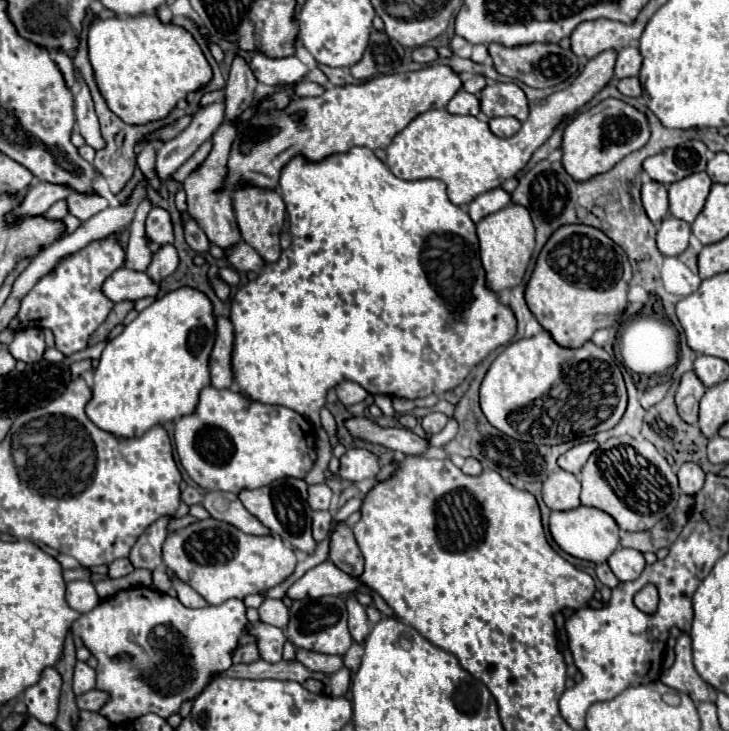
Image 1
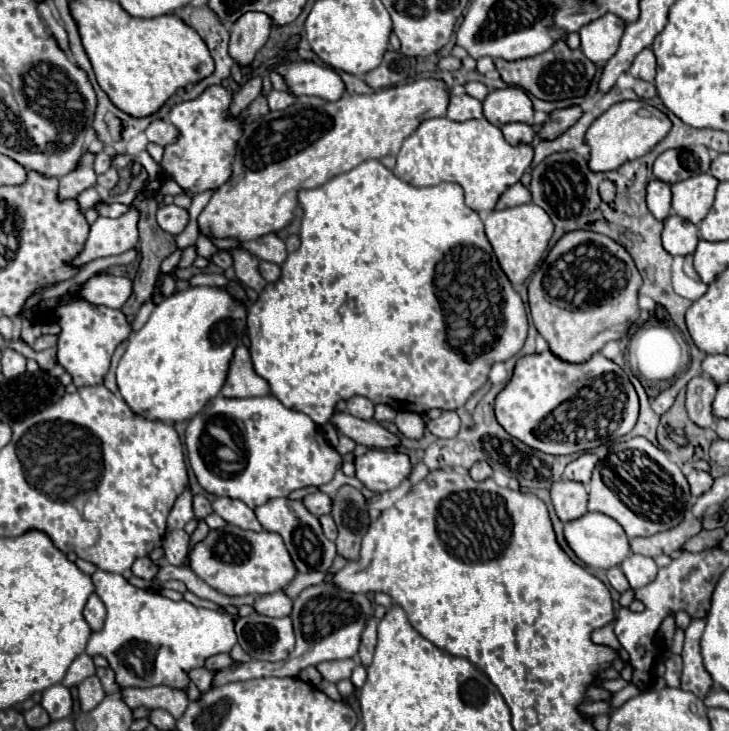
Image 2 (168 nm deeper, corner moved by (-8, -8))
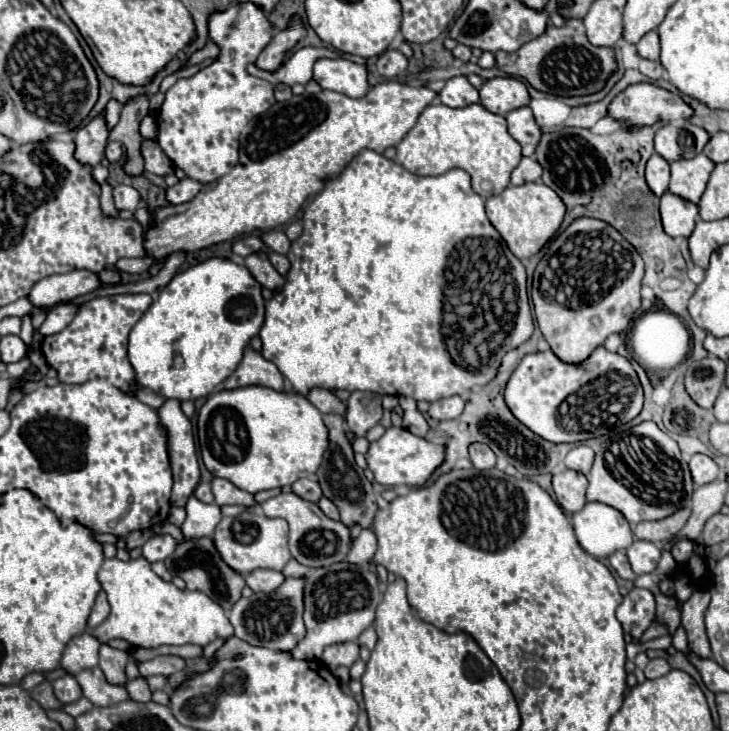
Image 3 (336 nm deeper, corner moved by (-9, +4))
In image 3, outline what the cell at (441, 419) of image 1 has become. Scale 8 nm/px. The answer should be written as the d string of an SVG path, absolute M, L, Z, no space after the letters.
M450 396L450 398L442 398L430 404L428 414L436 420L450 420L450 418L458 418L464 410L464 400L460 396Z

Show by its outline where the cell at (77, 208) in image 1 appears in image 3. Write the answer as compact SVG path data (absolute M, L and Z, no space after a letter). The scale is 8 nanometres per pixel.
M120 184L120 186L114 188L114 204L116 204L118 210L130 210L130 212L134 212L140 206L140 200L142 198L140 198L138 190L134 190L132 186Z

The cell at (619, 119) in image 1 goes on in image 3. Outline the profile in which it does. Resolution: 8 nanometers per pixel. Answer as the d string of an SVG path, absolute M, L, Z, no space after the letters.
M640 82L620 92L612 100L608 114L624 120L628 126L648 126L658 120L670 122L690 118L692 108L682 100L682 96L668 92L656 84Z

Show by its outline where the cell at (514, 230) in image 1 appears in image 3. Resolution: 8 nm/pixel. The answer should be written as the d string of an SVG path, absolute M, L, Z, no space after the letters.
M542 182L508 186L502 194L483 199L492 226L500 232L510 250L520 260L534 256L558 232L566 214L566 204L562 204L562 198L552 188L546 188L546 184Z

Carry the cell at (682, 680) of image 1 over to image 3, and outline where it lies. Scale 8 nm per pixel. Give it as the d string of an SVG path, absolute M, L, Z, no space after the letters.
M694 590L694 594L680 606L682 626L688 634L690 648L702 658L712 658L712 650L708 644L706 628L704 628L704 612L706 612L708 604L710 604L710 592Z

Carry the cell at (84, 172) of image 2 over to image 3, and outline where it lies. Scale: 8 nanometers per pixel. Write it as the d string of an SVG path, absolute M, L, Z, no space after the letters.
M104 112L102 116L96 116L86 126L82 126L76 132L74 142L76 142L76 160L90 166L100 164L104 148L108 144L108 124Z

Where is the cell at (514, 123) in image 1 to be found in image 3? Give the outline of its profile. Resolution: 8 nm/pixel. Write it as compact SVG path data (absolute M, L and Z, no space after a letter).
M528 106L516 108L514 112L506 114L506 122L508 122L510 136L522 146L522 155L532 156L542 136L542 130L534 120L532 110Z

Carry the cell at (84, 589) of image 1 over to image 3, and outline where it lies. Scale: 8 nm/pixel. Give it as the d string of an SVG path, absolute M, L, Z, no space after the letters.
M100 592L98 598L96 598L96 604L90 612L90 618L88 618L88 628L96 628L98 624L102 624L106 620L106 616L110 614L110 604L106 600L106 594Z

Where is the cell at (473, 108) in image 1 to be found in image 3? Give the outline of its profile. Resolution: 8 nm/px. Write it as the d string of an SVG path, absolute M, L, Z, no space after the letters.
M456 76L444 84L438 98L442 104L450 108L462 108L462 106L478 102L478 90L468 82L466 76Z

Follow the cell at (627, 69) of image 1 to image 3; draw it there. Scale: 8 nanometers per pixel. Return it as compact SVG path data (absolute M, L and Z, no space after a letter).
M656 30L646 32L646 34L640 38L640 42L636 44L636 48L638 48L638 54L640 54L642 58L658 60L658 56L660 56L660 40L658 40L658 32L656 32Z

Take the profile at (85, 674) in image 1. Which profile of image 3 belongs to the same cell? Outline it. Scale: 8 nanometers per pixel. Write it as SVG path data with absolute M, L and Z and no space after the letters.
M88 668L76 674L76 680L84 692L84 696L94 704L94 706L110 706L128 700L126 686L120 684L110 684L104 676L104 672L96 668Z

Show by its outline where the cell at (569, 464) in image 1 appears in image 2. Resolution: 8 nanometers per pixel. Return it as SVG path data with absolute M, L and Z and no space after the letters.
M581 454L577 460L573 460L571 464L567 464L567 468L563 472L563 478L587 484L591 480L591 472L593 472L597 460L599 458L595 454Z

